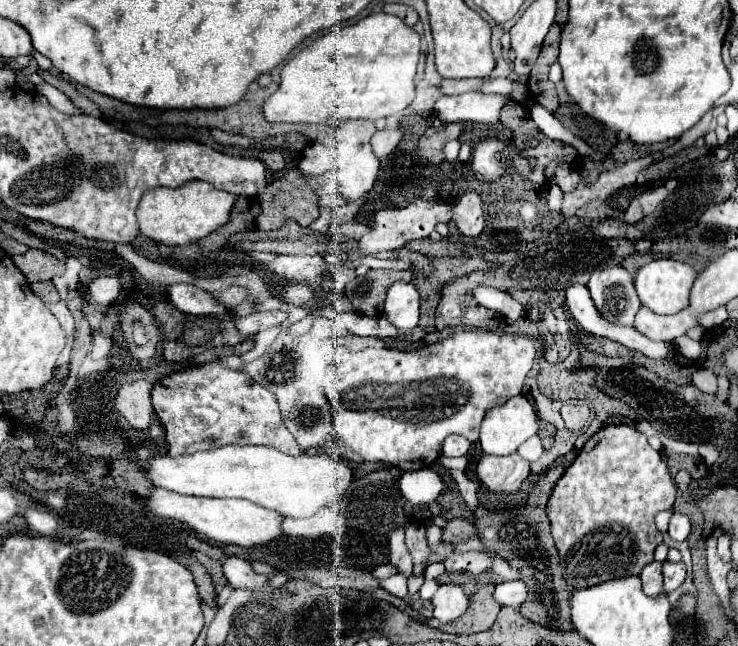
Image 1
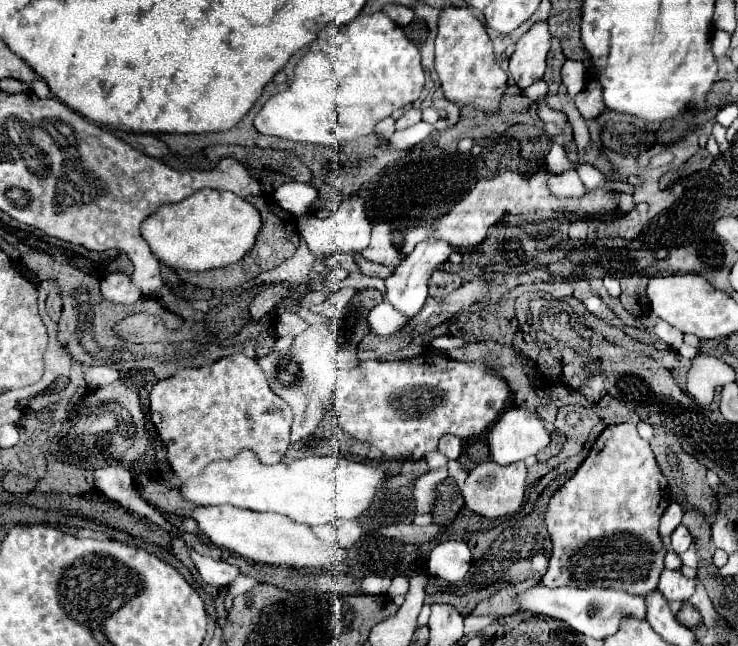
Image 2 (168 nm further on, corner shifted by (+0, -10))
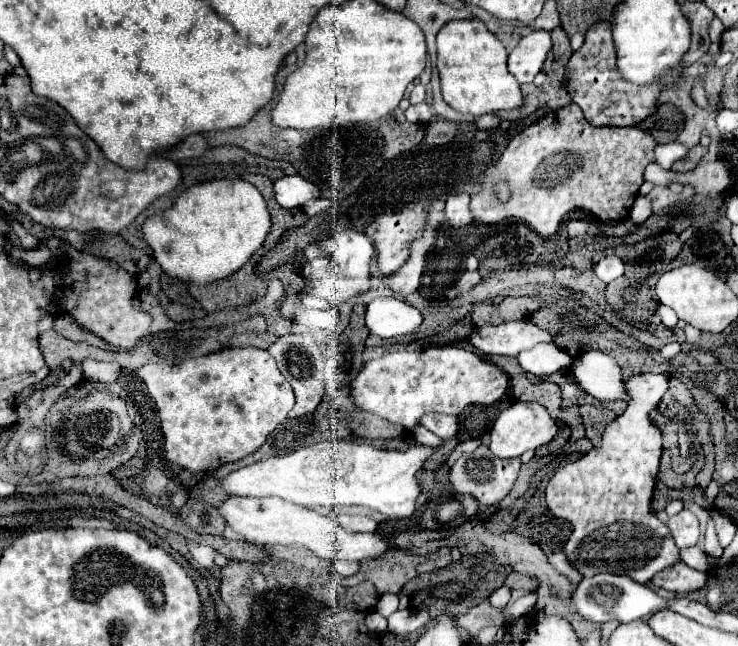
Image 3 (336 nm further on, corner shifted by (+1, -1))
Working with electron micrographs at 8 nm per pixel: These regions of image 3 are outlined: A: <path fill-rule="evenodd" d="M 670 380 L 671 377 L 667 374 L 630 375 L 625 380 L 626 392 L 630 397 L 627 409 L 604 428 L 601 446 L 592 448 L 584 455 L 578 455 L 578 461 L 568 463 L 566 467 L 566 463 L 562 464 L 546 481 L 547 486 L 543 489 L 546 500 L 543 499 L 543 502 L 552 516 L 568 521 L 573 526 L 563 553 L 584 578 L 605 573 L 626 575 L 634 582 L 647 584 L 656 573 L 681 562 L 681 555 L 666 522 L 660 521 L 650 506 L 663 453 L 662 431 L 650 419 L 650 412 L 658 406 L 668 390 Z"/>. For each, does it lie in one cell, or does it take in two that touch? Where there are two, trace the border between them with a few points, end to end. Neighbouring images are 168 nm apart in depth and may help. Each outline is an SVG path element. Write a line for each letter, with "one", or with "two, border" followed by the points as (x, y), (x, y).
A: one

